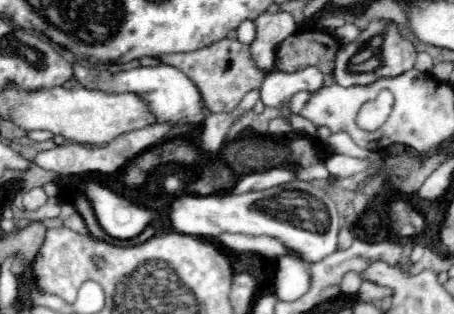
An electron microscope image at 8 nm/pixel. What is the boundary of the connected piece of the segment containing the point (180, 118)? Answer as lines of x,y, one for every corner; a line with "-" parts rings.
73,64
75,78
85,88
97,88
103,92
133,92
141,96
149,108
153,108
153,114
157,116
157,122
185,122
185,124
201,124
203,122
203,110
201,110
201,92
193,84
191,78
187,78
181,70
161,64
161,66
149,66
149,68
133,68
119,74
111,74
105,68
85,68
81,64

